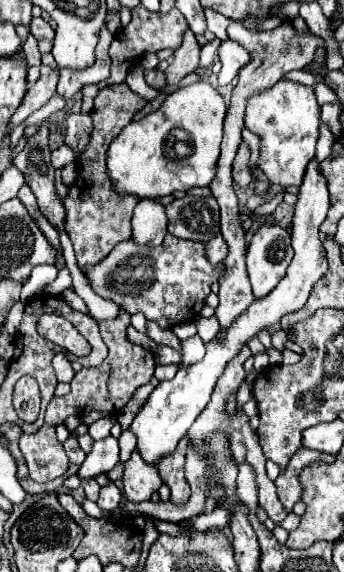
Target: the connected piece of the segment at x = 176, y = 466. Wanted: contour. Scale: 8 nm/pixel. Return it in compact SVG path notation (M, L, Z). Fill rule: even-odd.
M184 436L184 440L180 440L180 444L176 446L176 452L172 452L172 456L164 456L164 460L160 460L160 464L158 464L162 480L172 490L170 500L176 504L184 504L190 496L190 488L184 478L186 450L188 450L188 436Z

